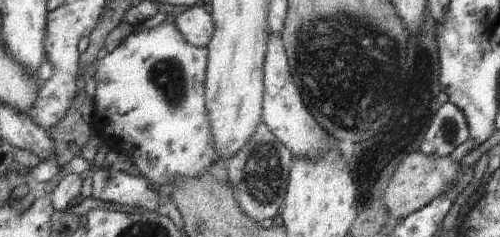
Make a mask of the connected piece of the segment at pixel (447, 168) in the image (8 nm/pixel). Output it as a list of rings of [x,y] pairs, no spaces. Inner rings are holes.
[[[419,151],[406,155],[395,166],[381,196],[381,205],[388,213],[389,219],[391,215],[397,221],[401,221],[410,213],[420,210],[446,189],[449,189],[459,166],[459,163],[451,161],[449,156],[426,156]]]

